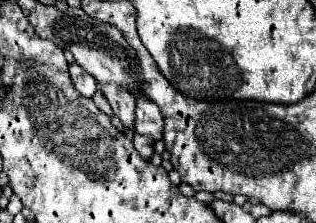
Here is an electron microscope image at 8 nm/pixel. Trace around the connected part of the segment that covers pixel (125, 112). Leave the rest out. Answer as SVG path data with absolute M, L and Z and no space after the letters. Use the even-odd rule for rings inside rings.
M98 85L98 91L104 93L114 115L126 127L126 133L132 133L134 131L134 109L136 109L134 95L122 87L116 87L116 85Z

